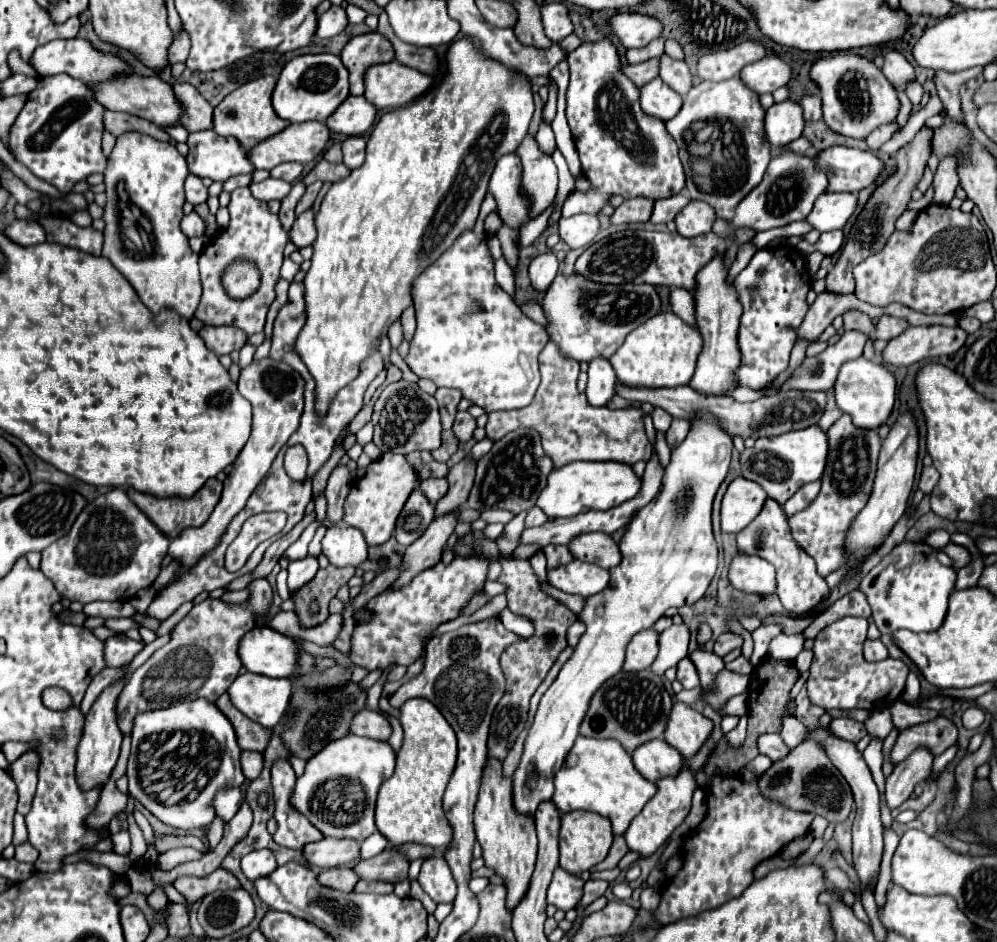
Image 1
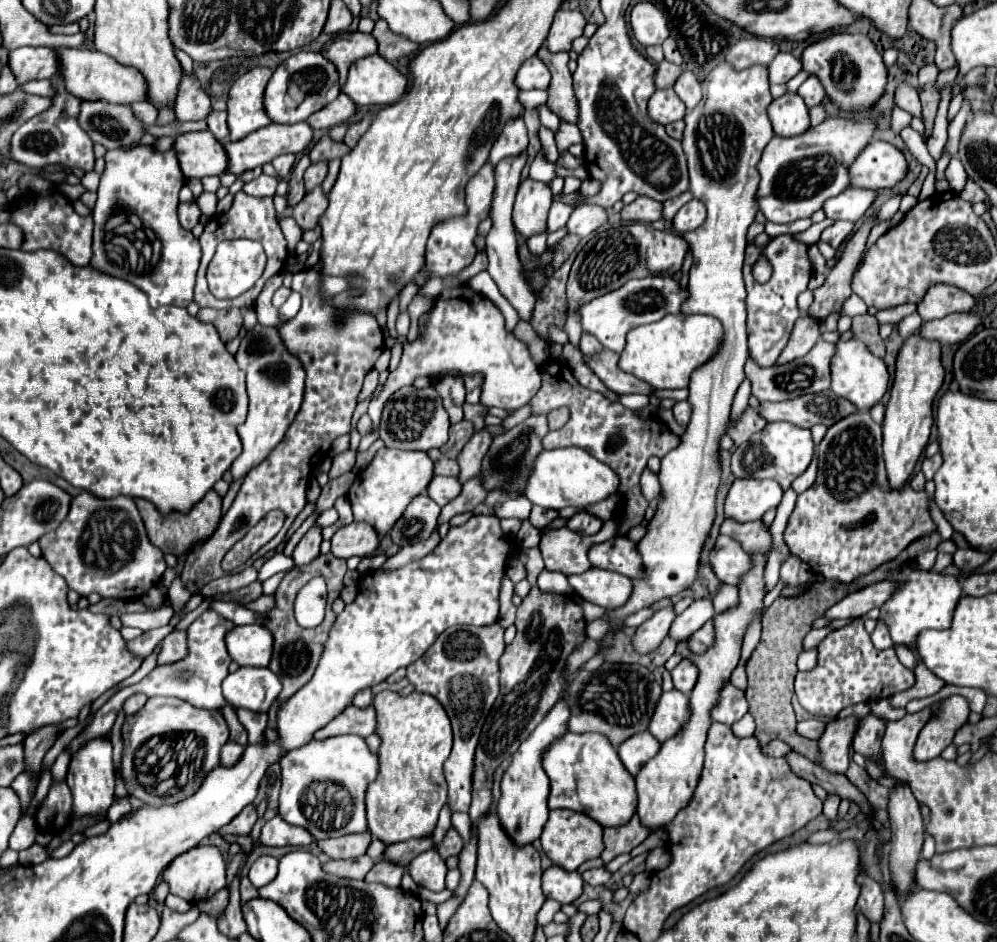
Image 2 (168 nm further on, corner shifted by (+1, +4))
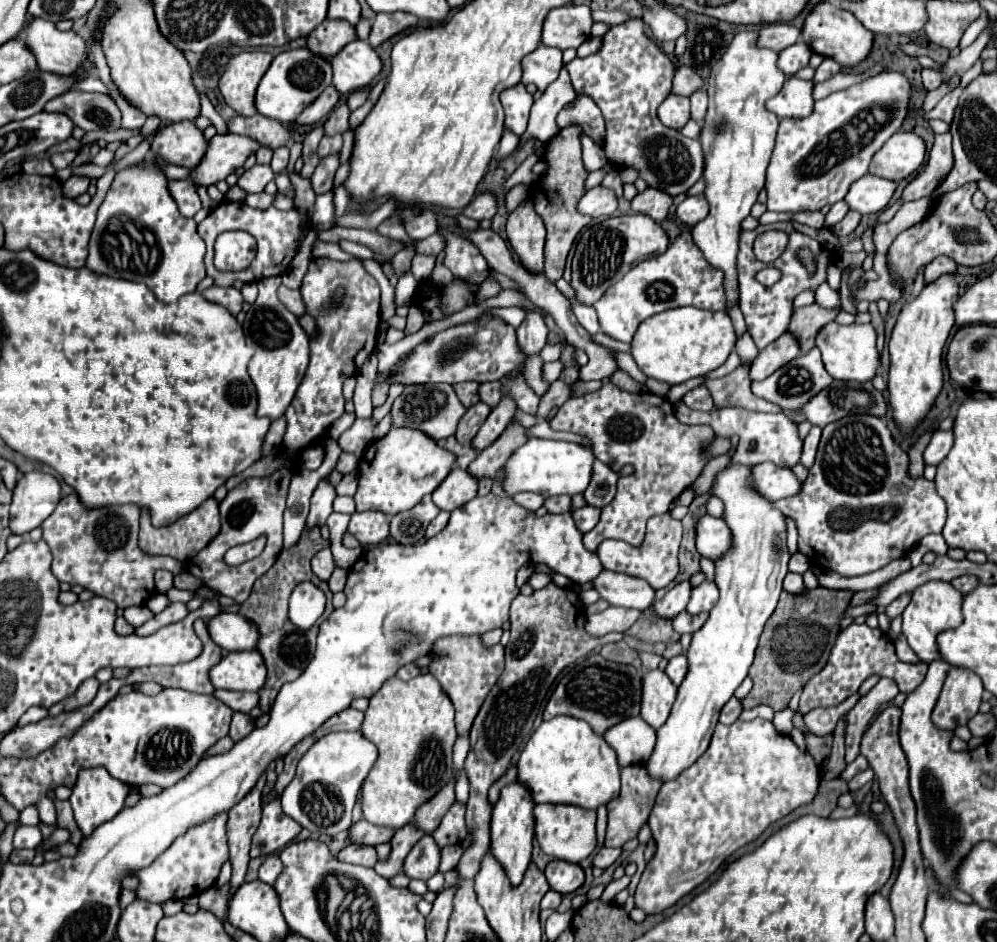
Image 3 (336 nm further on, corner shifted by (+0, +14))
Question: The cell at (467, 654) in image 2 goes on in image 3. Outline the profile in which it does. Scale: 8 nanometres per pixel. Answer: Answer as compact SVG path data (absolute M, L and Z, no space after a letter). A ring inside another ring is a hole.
M451 636L451 638L439 638L437 644L433 646L433 654L443 654L435 658L429 666L429 672L441 682L443 690L451 698L457 714L455 714L455 724L457 732L465 734L471 730L471 724L489 694L489 690L495 686L499 674L503 672L503 648L497 644L489 650L483 648L479 636Z

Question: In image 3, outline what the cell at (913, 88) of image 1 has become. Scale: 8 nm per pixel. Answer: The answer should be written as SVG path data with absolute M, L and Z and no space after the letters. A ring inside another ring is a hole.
M937 134L933 150L929 154L927 166L915 176L913 182L909 182L903 190L903 202L919 200L925 196L931 196L939 184L949 176L949 170L953 168L953 152L951 152L951 134Z

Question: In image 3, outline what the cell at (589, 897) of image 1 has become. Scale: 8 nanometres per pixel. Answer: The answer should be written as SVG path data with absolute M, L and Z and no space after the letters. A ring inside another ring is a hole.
M601 848L599 852L597 852L597 856L593 858L593 866L597 866L597 868L601 868L601 870L605 870L605 868L609 868L619 856L621 856L621 848Z

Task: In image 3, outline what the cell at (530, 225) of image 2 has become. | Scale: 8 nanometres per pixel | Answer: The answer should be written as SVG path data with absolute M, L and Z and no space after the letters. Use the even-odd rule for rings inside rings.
M529 200L521 202L519 208L507 218L507 242L519 256L523 268L531 274L543 272L543 244L545 226L539 214L535 214Z

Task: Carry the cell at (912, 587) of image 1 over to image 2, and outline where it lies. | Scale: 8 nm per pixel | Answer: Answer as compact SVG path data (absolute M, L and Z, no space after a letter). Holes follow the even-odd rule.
M908 560L904 564L900 564L898 568L890 570L888 580L894 580L898 586L892 592L892 596L880 606L878 620L884 620L884 624L888 624L890 636L896 644L906 644L908 648L914 648L916 636L920 630L950 628L954 608L962 596L962 588L960 588L958 578L944 576L936 570L920 570L914 560Z

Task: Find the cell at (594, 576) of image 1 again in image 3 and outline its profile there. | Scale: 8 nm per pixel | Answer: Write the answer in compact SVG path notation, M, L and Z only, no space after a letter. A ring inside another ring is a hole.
M603 570L593 580L593 584L599 590L601 598L613 606L635 608L635 610L643 612L645 608L649 608L655 602L655 590L649 586L649 582L645 582L641 578Z

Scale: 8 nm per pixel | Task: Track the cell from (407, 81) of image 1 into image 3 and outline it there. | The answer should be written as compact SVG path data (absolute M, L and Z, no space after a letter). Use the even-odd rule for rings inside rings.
M365 40L349 42L329 58L329 64L333 68L333 86L341 94L351 94L369 86L383 66L377 52Z

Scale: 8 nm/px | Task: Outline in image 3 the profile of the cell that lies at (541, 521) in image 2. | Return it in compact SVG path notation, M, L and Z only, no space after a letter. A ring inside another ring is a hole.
M565 496L547 498L547 500L545 500L545 508L547 508L551 514L565 514L565 512L571 512L571 498L565 498Z

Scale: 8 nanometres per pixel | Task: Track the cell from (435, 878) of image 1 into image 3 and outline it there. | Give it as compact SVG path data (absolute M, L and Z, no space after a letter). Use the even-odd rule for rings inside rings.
M427 834L423 836L407 854L403 870L409 878L417 878L417 880L429 880L437 868L439 868L439 846L435 844L435 840Z

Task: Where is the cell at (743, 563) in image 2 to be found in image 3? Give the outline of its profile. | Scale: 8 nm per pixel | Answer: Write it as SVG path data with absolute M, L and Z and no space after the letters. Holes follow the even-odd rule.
M705 514L695 524L695 546L701 556L717 560L731 546L731 530L721 518Z

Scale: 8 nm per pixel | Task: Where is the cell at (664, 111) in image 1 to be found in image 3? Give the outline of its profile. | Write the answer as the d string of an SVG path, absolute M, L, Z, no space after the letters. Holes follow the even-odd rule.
M671 94L659 106L659 120L675 130L681 130L689 122L689 114L689 98L681 98L677 94Z

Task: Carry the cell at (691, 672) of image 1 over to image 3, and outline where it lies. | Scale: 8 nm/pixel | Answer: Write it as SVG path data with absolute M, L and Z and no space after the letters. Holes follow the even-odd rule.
M683 654L671 658L669 664L667 664L667 668L665 668L665 674L671 678L673 684L681 684L681 680L687 674L687 658Z

